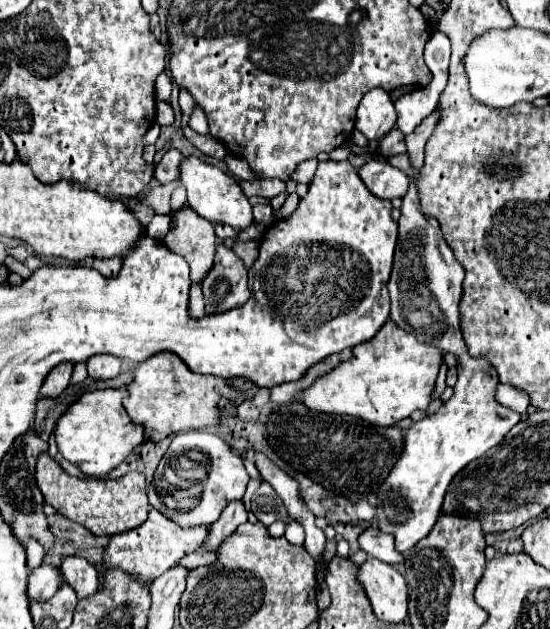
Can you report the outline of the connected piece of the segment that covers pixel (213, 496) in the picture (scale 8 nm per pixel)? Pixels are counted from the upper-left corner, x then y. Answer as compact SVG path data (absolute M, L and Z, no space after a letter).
M190 431L190 433L178 433L176 439L172 441L170 449L168 449L168 455L176 455L176 453L186 453L188 449L196 449L196 451L202 451L208 455L210 459L210 469L208 469L208 477L204 479L204 493L200 497L200 503L192 509L192 511L180 511L178 519L172 519L174 523L178 523L180 527L188 529L188 527L210 527L212 523L216 523L224 511L224 507L230 503L230 501L240 501L244 497L244 491L246 491L246 485L250 481L246 469L244 469L244 463L242 463L242 457L238 453L234 453L228 443L224 443L220 437L212 435L212 433L206 433L206 431Z

